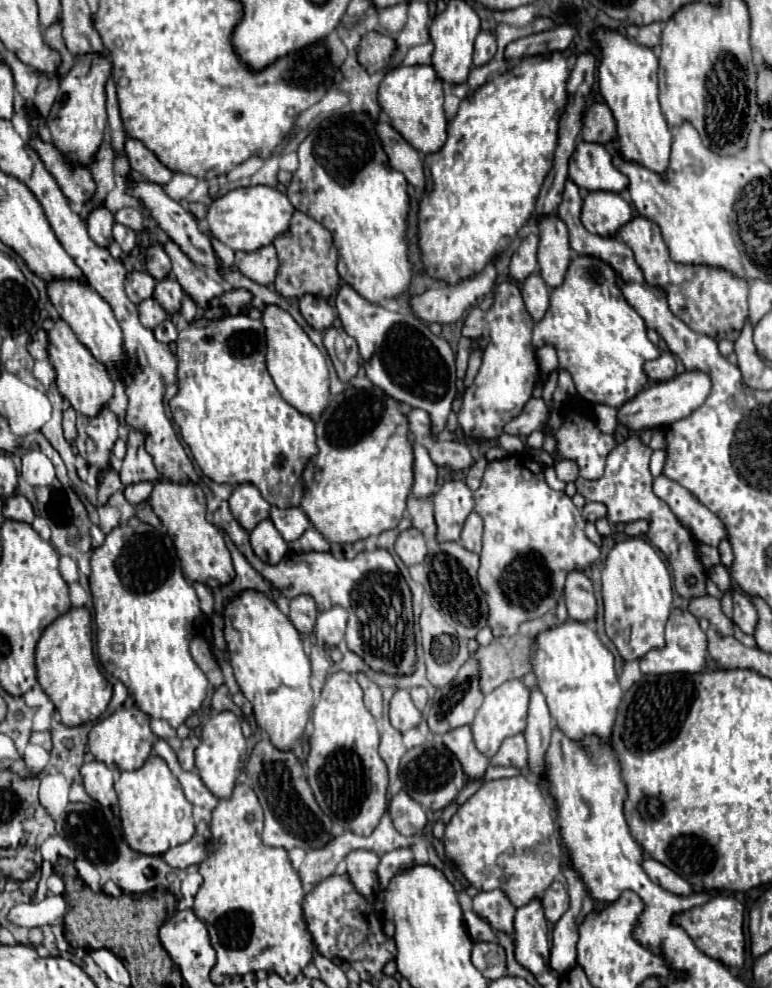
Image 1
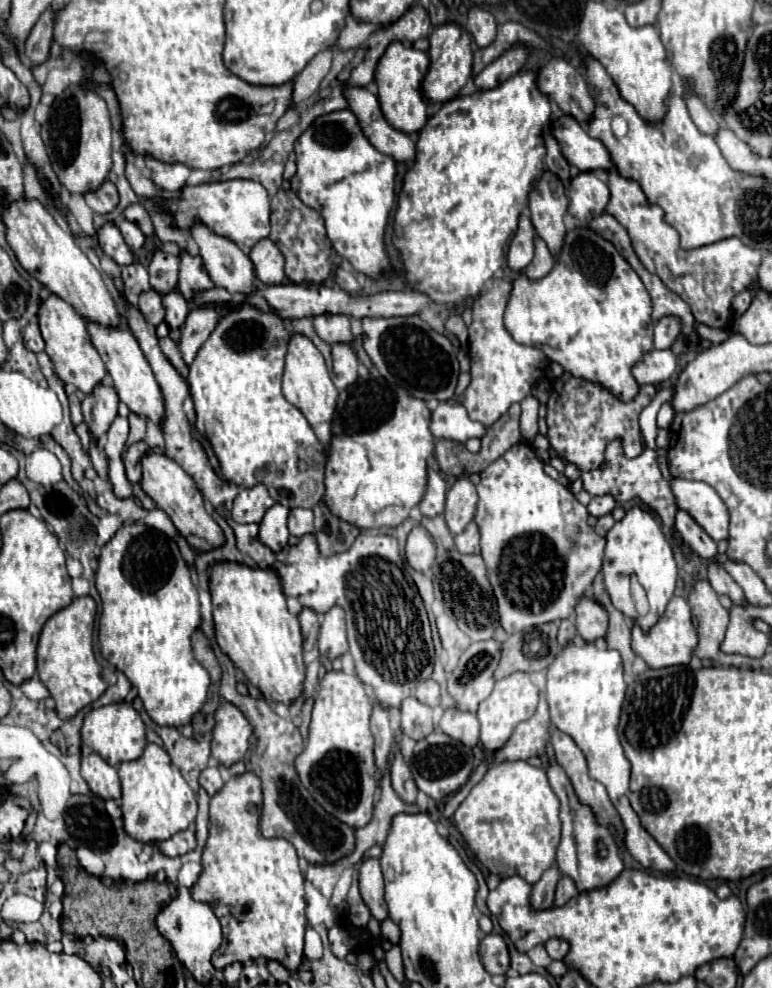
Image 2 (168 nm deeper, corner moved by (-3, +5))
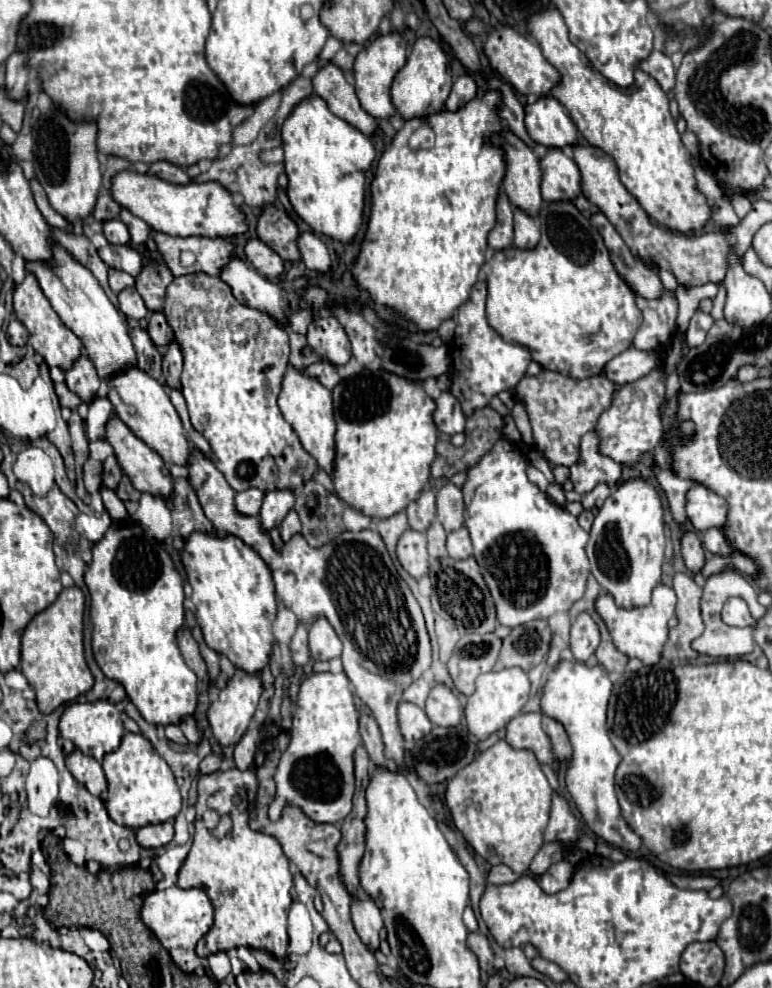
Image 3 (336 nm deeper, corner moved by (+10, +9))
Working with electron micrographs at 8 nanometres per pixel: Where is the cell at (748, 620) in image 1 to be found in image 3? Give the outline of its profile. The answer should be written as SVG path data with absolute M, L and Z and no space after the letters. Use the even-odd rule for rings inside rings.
M685 531L681 539L681 555L691 573L699 573L705 567L705 551L699 537L693 531Z

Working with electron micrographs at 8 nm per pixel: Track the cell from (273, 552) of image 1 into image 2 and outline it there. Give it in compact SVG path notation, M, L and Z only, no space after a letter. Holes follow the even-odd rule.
M276 503L266 511L260 523L260 541L272 547L272 551L282 551L288 545L288 513L288 507Z

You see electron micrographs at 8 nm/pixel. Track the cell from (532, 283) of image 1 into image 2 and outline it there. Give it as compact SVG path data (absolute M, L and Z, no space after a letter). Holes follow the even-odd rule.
M536 237L536 241L534 241L534 259L524 269L524 273L530 279L540 279L540 277L548 275L548 271L554 267L554 263L556 263L556 259L550 253L550 249L546 247L546 243L540 237Z

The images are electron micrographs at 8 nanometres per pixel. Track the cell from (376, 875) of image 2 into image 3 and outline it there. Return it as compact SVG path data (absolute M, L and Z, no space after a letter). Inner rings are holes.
M367 895L351 897L351 919L361 937L361 941L371 949L379 949L379 929L383 927L383 917L375 901Z

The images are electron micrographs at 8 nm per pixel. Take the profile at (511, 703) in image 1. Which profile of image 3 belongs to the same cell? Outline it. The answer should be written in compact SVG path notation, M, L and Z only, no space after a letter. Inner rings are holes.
M511 667L511 669L503 669L503 671L485 673L477 679L477 689L467 699L467 707L465 707L467 729L471 731L471 735L475 739L485 741L491 733L503 729L511 717L521 713L527 699L529 699L529 677L523 669Z

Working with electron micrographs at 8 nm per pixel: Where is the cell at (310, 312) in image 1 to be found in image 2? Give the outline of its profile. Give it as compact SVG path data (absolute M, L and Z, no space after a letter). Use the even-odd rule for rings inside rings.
M318 315L314 319L314 331L322 341L330 345L334 343L350 345L354 341L354 335L350 331L350 317L346 315Z

